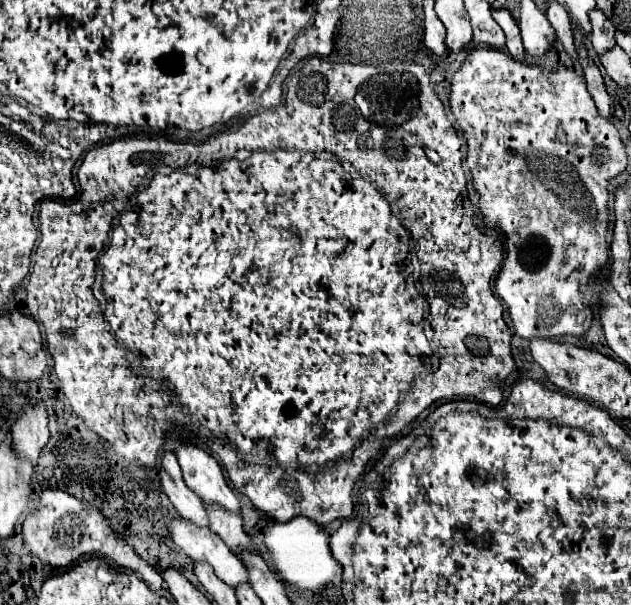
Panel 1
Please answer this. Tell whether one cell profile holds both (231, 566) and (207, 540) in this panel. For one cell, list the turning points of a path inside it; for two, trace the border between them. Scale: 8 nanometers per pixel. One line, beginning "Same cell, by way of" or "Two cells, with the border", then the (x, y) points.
Same cell, by way of (224, 563)

